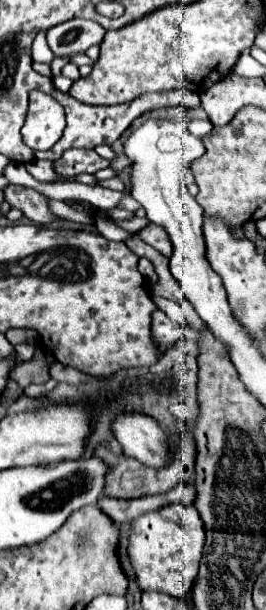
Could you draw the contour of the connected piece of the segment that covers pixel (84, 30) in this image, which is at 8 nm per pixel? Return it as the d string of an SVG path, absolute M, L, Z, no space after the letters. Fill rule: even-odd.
M71 19L61 25L55 25L47 31L47 43L57 57L73 57L83 55L91 45L99 45L103 41L105 29L87 19Z

